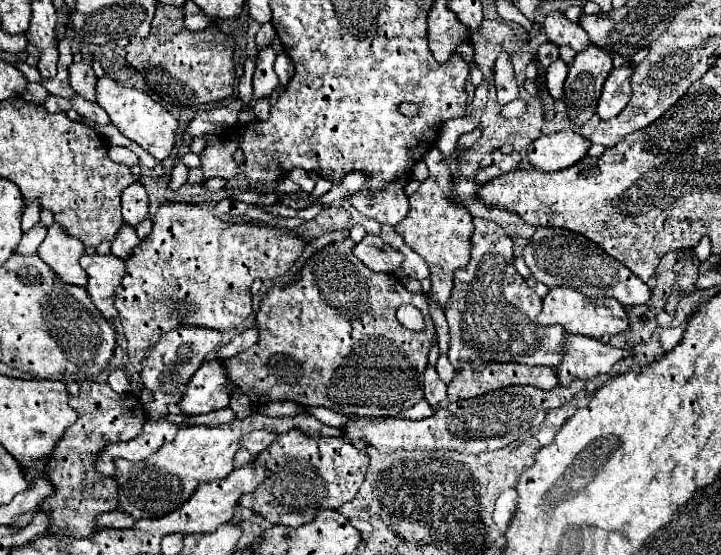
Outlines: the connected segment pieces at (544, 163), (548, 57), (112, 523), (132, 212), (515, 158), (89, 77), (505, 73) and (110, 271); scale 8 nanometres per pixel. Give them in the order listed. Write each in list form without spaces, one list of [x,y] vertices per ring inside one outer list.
[[[560,131],[534,139],[528,145],[526,157],[534,169],[554,173],[578,163],[586,155],[588,147],[590,141],[582,135],[574,131]]]
[[[546,41],[546,43],[542,43],[542,45],[538,47],[538,57],[540,57],[542,67],[546,69],[552,61],[556,61],[556,59],[558,59],[558,47],[556,47],[554,43]]]
[[[108,511],[108,513],[100,513],[96,517],[96,525],[98,527],[114,527],[114,529],[128,529],[134,525],[134,519],[128,513],[122,511]]]
[[[134,181],[134,185],[128,185],[122,191],[122,215],[124,221],[130,225],[138,225],[144,217],[148,217],[148,195],[140,181]]]
[[[492,151],[492,157],[494,157],[494,165],[498,165],[504,173],[514,171],[520,163],[520,155],[516,151],[512,155],[502,155],[500,151]]]
[[[84,61],[72,63],[72,65],[68,67],[68,75],[70,75],[70,87],[72,87],[78,95],[82,95],[82,97],[86,97],[86,99],[90,99],[90,101],[96,99],[96,97],[94,97],[96,75],[94,75],[90,63],[88,63],[88,65],[86,65]]]
[[[500,53],[496,63],[494,63],[494,85],[496,85],[496,93],[498,93],[498,103],[506,105],[510,101],[514,101],[518,97],[518,83],[516,83],[516,75],[514,75],[514,67],[510,61],[510,53]]]
[[[84,255],[80,265],[88,273],[86,291],[90,293],[94,305],[102,311],[106,319],[114,319],[118,313],[114,309],[114,289],[122,281],[124,261],[120,257],[110,255]]]

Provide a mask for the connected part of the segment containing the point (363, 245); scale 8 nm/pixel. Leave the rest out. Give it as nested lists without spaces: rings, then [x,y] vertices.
[[[366,235],[354,247],[354,255],[368,269],[372,269],[372,271],[384,271],[384,273],[394,273],[402,265],[402,261],[404,261],[404,255],[400,251],[396,251],[394,247],[390,247],[388,243],[384,243],[376,235]]]

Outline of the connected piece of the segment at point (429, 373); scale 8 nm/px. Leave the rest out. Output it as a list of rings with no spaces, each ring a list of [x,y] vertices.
[[[428,365],[424,371],[424,395],[432,407],[436,407],[446,397],[446,383],[438,377],[438,371],[432,365]]]

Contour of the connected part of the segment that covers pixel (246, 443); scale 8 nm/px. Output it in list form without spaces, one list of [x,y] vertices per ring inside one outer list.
[[[250,431],[250,433],[242,435],[240,447],[248,449],[252,455],[258,455],[258,453],[264,451],[274,439],[276,439],[276,435],[270,433],[270,431]]]

